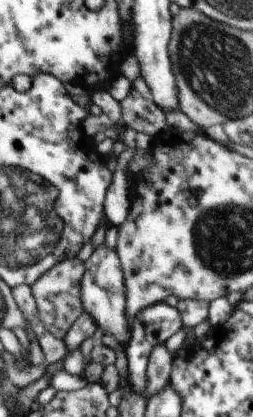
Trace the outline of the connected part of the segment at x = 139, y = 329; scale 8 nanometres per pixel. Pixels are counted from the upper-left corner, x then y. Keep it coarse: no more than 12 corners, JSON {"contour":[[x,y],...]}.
{"contour":[[165,302],[144,307],[122,349],[128,385],[146,396],[147,359],[182,327]]}

